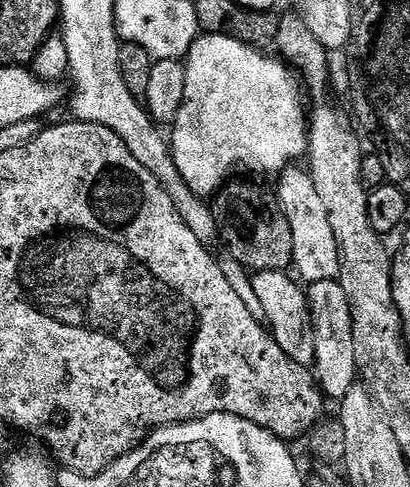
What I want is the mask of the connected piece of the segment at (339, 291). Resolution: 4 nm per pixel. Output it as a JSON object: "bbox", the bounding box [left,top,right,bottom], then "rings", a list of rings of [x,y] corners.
{"bbox":[308,280,359,400],"rings":[[[322,280],[309,283],[308,301],[316,340],[313,373],[327,399],[341,400],[348,396],[350,389],[359,381],[356,348],[352,344],[352,312],[348,296],[344,296],[344,288],[337,280]]]}

